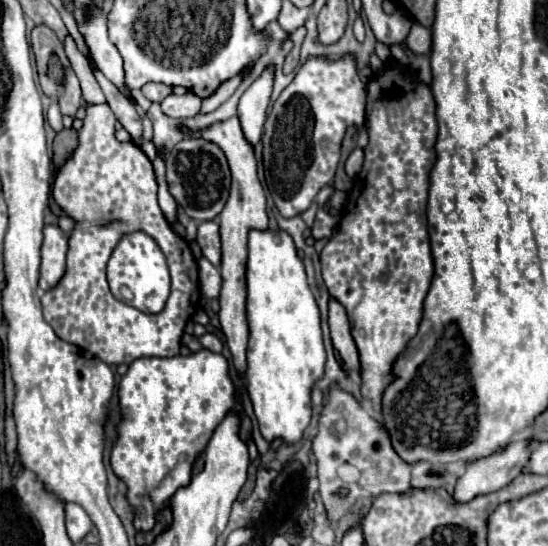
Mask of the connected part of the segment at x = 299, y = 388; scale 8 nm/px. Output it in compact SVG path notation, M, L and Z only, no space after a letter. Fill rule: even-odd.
M250 231L248 235L248 367L246 387L254 407L254 415L262 437L272 443L280 439L284 445L296 445L312 419L312 387L324 377L326 351L320 329L320 311L308 285L304 265L296 255L292 237L284 231Z

